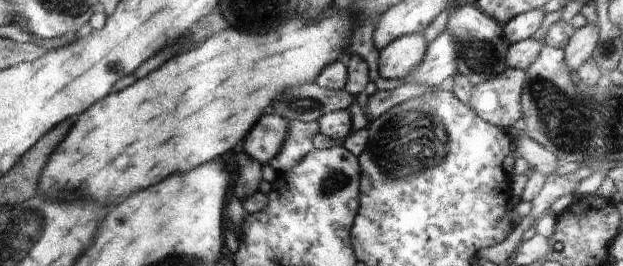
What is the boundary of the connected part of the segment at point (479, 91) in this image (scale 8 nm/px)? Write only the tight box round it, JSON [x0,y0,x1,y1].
[469,68,526,131]

